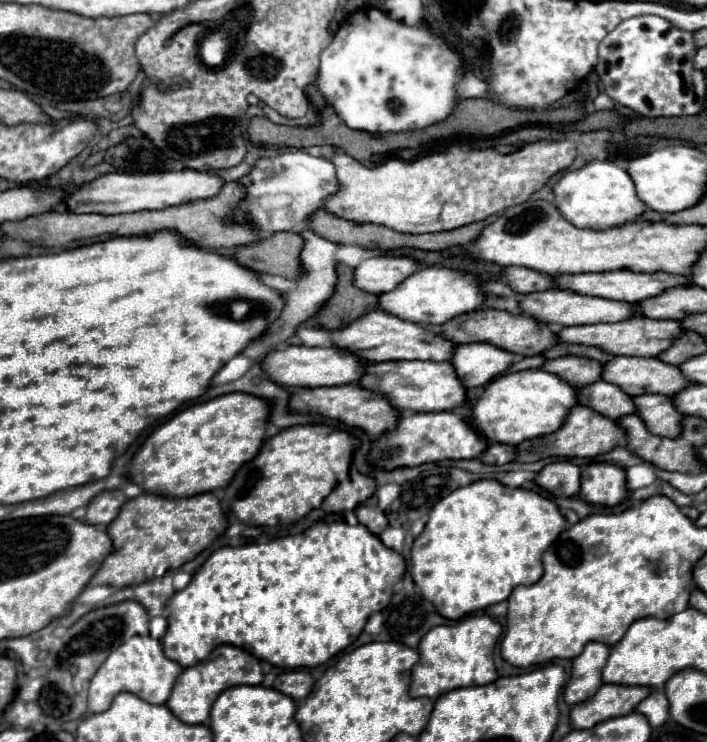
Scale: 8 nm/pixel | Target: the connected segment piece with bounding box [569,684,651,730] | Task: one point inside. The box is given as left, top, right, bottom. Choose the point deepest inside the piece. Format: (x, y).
(611, 701)

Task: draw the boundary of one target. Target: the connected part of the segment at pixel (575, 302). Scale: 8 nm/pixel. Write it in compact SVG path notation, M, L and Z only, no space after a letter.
M547 290L547 292L533 292L525 294L521 300L521 308L525 314L553 324L553 326L583 326L583 324L597 324L597 322L621 322L625 318L633 318L639 314L639 306L631 302L617 302L599 296L585 296L571 290Z

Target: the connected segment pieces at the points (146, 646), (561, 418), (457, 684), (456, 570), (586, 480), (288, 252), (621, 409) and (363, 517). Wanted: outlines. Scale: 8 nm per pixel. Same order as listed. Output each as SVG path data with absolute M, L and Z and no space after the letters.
M133 636L129 642L121 644L119 650L111 652L111 656L93 676L89 686L89 710L105 712L111 706L113 698L121 692L131 692L149 704L165 704L181 670L183 668L177 662L165 658L159 640L151 636Z
M525 370L495 378L487 384L483 396L473 408L473 422L477 430L491 442L517 446L523 440L537 438L541 434L551 434L565 422L565 414L577 406L577 390L571 382L557 378L545 370Z
M467 616L455 624L447 626L435 626L429 630L421 642L419 642L419 662L411 670L411 686L409 686L409 696L411 698L421 698L427 696L431 700L439 698L443 692L463 688L463 686L481 686L497 680L497 672L493 666L493 654L491 650L495 648L499 636L501 636L501 624L495 622L491 616Z
M477 480L441 498L411 550L413 580L437 612L459 620L509 598L515 586L531 586L543 574L541 556L567 528L557 504L533 490Z
M591 461L581 472L581 498L591 504L605 504L617 506L621 504L629 490L627 490L627 476L625 470L615 464Z
M277 232L251 246L237 248L235 260L257 272L299 278L301 262L297 262L297 254L301 254L301 236L295 232Z
M605 380L593 382L579 390L579 404L589 406L609 418L623 418L627 414L637 412L633 396L625 394L619 386L613 386Z
M359 506L359 508L355 510L355 514L357 514L359 522L361 522L363 526L367 526L369 532L373 532L373 534L377 534L377 536L389 526L387 516L385 516L377 506Z

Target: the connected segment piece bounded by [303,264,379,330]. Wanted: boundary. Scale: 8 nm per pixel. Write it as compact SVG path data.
M339 264L337 272L339 272L339 284L333 298L315 318L305 322L303 326L339 330L345 328L349 322L365 316L369 310L379 308L377 294L369 294L353 286L353 268L349 268L347 264Z

